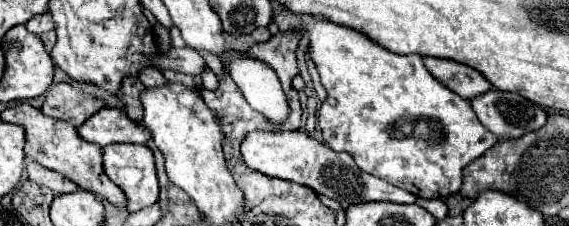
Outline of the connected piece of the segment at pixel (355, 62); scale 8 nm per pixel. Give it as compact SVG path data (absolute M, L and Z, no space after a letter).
M317 20L311 26L309 48L321 74L321 84L327 90L327 98L319 110L323 140L335 152L349 152L363 172L413 194L417 188L417 196L421 198L447 198L459 190L463 166L497 144L495 134L475 118L471 104L435 80L419 54L393 54L363 34L325 20Z

